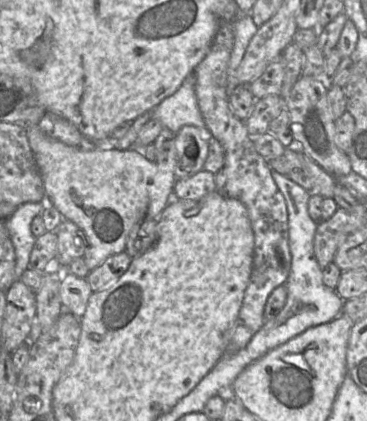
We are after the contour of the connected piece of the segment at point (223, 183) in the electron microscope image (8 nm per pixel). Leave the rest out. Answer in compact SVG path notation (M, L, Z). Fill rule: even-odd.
M223 22L206 57L195 67L195 93L206 128L219 141L225 152L223 167L215 174L216 191L244 204L254 233L254 253L250 280L237 320L229 333L223 355L233 355L243 349L261 329L264 309L274 289L285 285L291 267L288 211L285 198L278 189L267 160L256 150L245 121L232 112L227 94L228 66L233 48L234 22Z

